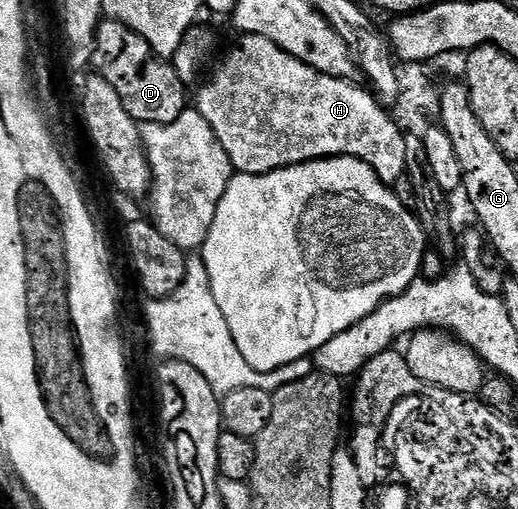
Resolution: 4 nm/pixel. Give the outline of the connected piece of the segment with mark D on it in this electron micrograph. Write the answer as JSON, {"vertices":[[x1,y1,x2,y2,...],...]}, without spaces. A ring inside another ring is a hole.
{"vertices":[[106,19,99,23,98,31,94,34,92,67,97,74,104,77,104,81,108,81,108,85,112,85,112,89,116,89,116,93,120,93,120,101,124,101,124,109,128,109,130,116,138,120,139,124,171,123,176,121,176,117,180,117,182,111,187,110,186,91,188,91,188,87,182,82,178,72,169,62,163,61,155,55,154,50,148,45,148,41,144,41,144,37,140,37,140,33,128,29,128,25,124,25,120,21]]}

